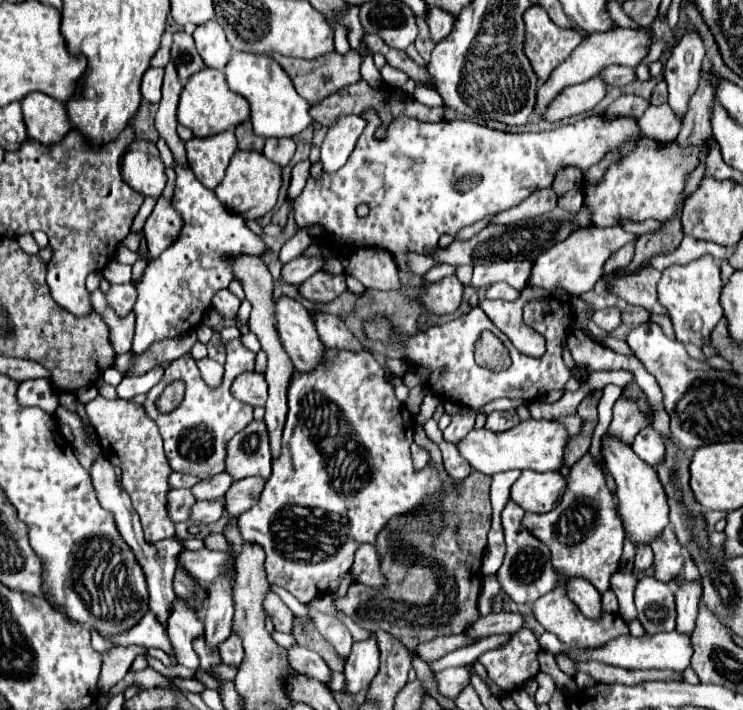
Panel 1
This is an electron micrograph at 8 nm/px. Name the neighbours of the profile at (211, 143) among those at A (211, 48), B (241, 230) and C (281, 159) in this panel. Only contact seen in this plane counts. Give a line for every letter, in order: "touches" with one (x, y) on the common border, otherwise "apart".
A: apart
B: touches (198, 179)
C: apart

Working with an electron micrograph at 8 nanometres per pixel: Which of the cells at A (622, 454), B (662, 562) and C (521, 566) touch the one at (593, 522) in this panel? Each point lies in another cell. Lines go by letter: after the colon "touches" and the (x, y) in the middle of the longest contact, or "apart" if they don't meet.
A: touches (623, 526)
B: apart
C: touches (544, 544)

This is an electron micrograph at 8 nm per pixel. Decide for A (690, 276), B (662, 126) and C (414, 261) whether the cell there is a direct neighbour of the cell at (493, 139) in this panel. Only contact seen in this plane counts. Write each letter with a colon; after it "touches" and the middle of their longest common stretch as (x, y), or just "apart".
A: apart
B: touches (638, 128)
C: touches (412, 251)

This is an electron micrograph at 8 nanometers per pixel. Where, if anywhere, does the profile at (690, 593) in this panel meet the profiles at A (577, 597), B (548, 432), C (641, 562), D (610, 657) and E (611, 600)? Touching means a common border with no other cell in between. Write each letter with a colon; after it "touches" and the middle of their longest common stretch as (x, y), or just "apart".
A: apart
B: apart
C: apart
D: touches (682, 632)
E: apart

